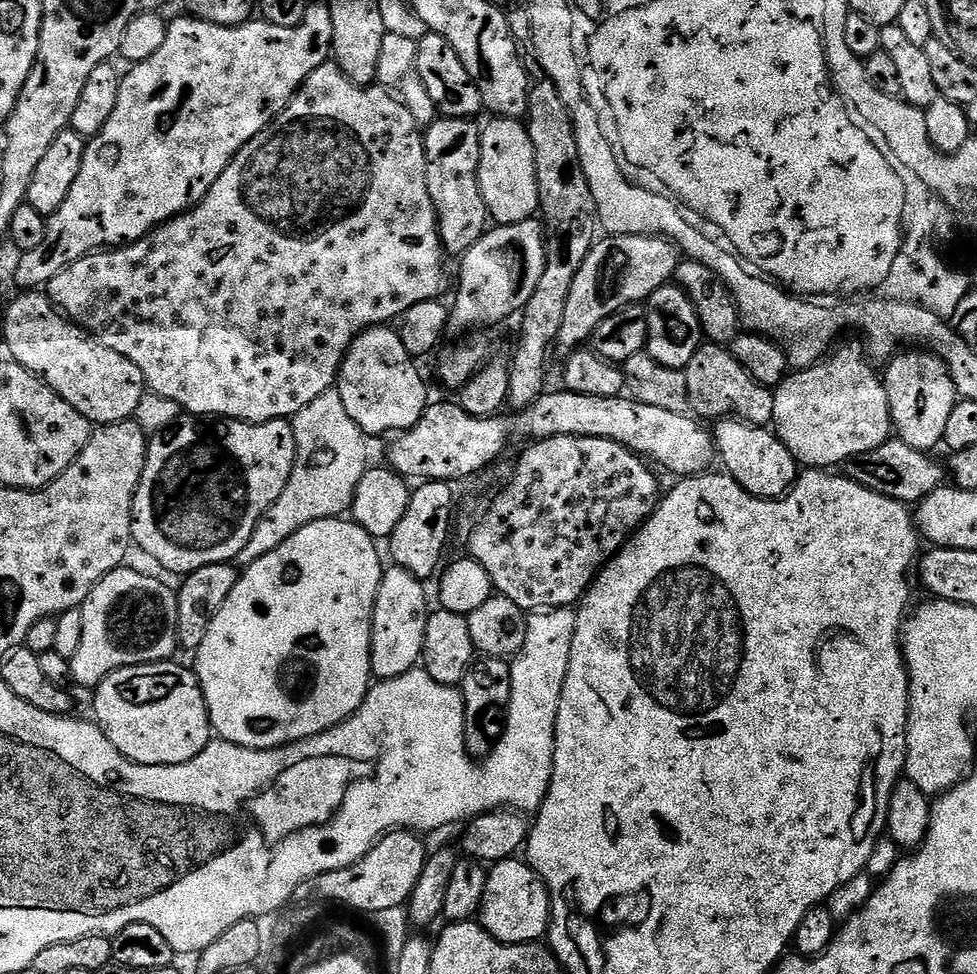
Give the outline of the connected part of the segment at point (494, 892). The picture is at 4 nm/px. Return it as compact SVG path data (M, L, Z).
M523 859L500 860L487 869L478 923L503 944L535 944L545 939L552 918L548 887Z

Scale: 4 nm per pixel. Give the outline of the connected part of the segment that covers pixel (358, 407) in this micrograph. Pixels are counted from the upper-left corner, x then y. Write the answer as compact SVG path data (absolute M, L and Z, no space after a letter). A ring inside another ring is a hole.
M388 326L367 328L360 333L340 364L338 391L346 414L354 418L365 437L383 432L399 434L413 428L429 406L428 388L416 369L417 361L402 346L399 331Z

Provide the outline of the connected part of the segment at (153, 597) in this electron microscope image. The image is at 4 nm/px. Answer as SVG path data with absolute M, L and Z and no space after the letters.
M121 566L115 568L102 582L94 586L88 601L82 606L82 642L72 655L72 679L78 685L95 690L110 674L126 666L158 664L168 662L178 652L176 627L178 626L178 602L176 592L168 589L156 576L147 576L136 568Z

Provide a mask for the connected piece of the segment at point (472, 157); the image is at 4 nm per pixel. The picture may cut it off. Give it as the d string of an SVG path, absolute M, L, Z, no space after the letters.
M440 116L423 131L426 154L426 190L430 190L430 202L436 211L436 224L440 228L440 241L445 246L457 248L460 254L468 251L483 238L490 227L486 202L482 202L482 190L478 186L478 162L480 161L480 129L475 119Z

